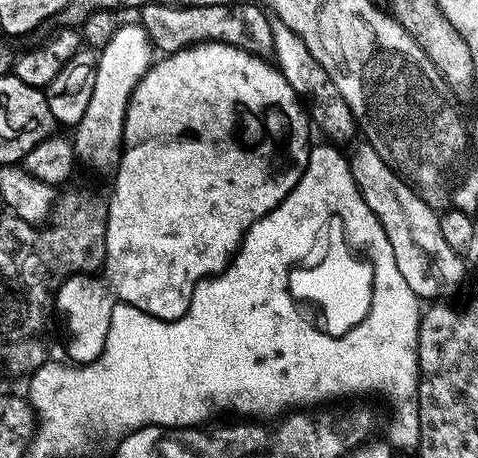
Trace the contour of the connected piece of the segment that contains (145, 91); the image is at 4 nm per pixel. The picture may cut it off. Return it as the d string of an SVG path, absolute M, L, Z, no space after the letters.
M194 44L179 52L172 52L154 62L140 77L130 96L123 124L122 159L113 173L114 193L108 196L106 209L106 239L110 242L110 280L122 292L124 304L131 304L161 320L179 320L192 302L192 294L200 281L217 276L230 265L246 231L260 218L264 218L300 182L310 157L312 120L303 101L288 86L281 72L269 59L253 56L231 44Z

